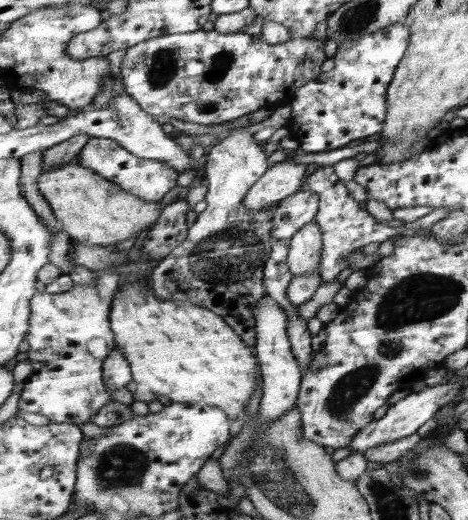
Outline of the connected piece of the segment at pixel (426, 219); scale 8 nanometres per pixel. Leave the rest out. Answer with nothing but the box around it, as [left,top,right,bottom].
[304,166,449,281]

